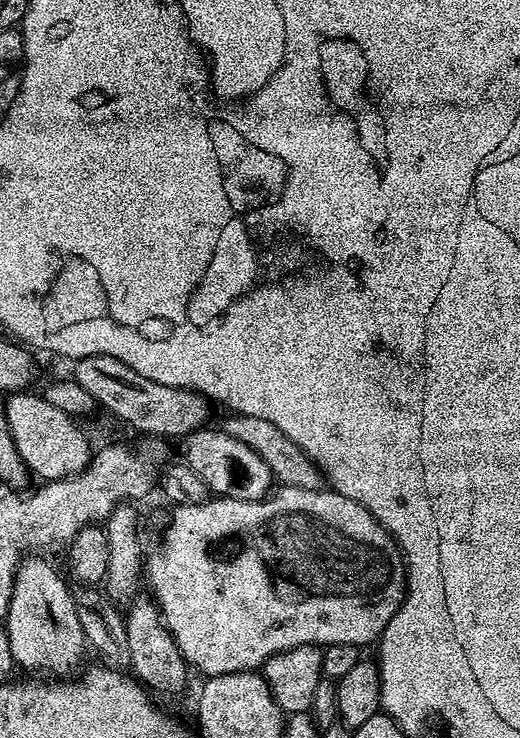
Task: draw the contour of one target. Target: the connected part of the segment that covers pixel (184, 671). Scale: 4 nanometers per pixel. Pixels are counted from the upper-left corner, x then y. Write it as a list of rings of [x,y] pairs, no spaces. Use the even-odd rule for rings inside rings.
[[[150,602],[138,603],[129,603],[126,608],[128,616],[123,617],[124,629],[130,642],[131,675],[136,675],[145,684],[143,687],[147,695],[157,705],[172,704],[183,694],[184,687],[188,684],[189,665],[184,663],[184,655],[180,653],[172,635],[165,628],[164,621],[160,619],[159,609]]]

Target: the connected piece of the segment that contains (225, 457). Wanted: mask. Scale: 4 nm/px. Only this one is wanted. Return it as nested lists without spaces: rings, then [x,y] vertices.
[[[205,426],[189,432],[183,437],[184,456],[183,463],[188,464],[190,470],[206,482],[209,493],[229,500],[262,500],[269,495],[268,483],[273,483],[274,477],[271,470],[262,462],[262,458],[250,450],[244,442],[230,438],[219,427]]]

